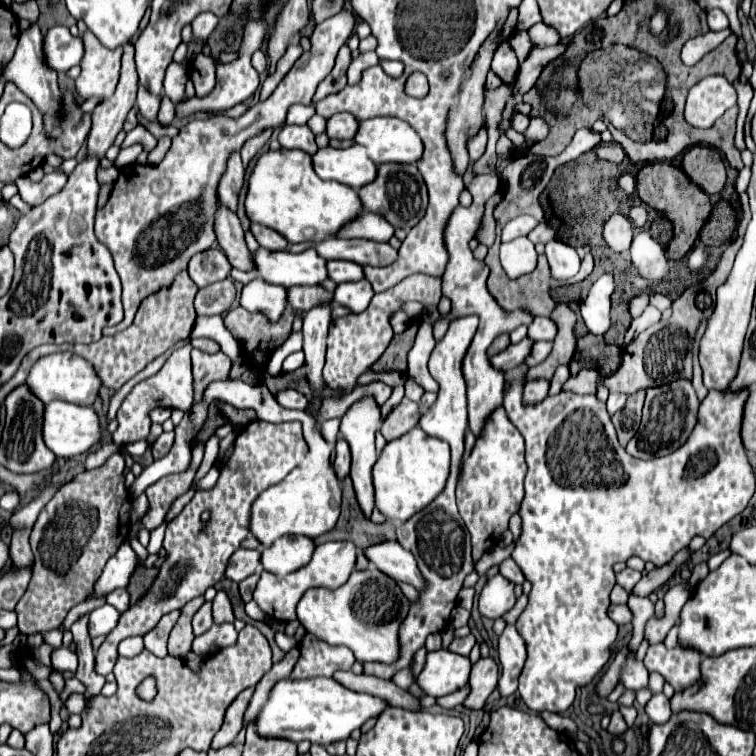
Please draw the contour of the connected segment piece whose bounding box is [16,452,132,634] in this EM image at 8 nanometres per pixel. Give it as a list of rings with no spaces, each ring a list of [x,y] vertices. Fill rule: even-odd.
[[[120,452],[112,454],[104,466],[92,472],[76,474],[72,482],[64,484],[52,496],[52,500],[40,512],[30,534],[30,546],[32,546],[36,564],[34,564],[34,578],[30,580],[28,590],[24,592],[24,596],[20,598],[16,606],[18,630],[22,634],[36,634],[36,632],[60,628],[68,610],[84,602],[94,592],[94,584],[100,578],[106,562],[128,540],[130,508],[132,508],[132,496],[124,484],[124,456]]]

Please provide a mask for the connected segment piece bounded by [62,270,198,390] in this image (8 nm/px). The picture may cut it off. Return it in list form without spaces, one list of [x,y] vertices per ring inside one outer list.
[[[180,272],[170,288],[164,288],[162,292],[156,292],[148,296],[132,322],[130,328],[114,334],[114,336],[102,336],[94,344],[62,344],[62,350],[72,350],[74,354],[88,360],[94,370],[98,372],[98,378],[102,380],[104,388],[120,390],[130,378],[134,378],[140,370],[144,370],[152,360],[162,356],[168,348],[172,348],[176,342],[190,338],[192,326],[194,326],[194,296],[198,292],[198,286],[190,280],[190,276]]]

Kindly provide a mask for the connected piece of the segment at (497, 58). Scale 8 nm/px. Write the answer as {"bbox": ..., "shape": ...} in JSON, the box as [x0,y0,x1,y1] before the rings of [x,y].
{"bbox":[492,42,518,82],"shape":[[[502,42],[496,52],[494,52],[494,60],[492,60],[492,70],[504,80],[504,82],[512,82],[514,74],[518,70],[518,58],[514,54],[514,50],[508,46],[508,42]]]}

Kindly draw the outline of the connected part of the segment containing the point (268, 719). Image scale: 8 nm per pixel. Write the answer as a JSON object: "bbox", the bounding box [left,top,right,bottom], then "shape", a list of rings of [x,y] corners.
{"bbox":[256,678,388,746],"shape":[[[284,678],[274,684],[266,704],[260,708],[256,716],[256,732],[262,738],[282,738],[296,744],[308,740],[312,744],[328,746],[332,742],[346,740],[352,730],[360,728],[368,718],[376,718],[386,706],[388,704],[384,700],[352,692],[334,678]]]}

